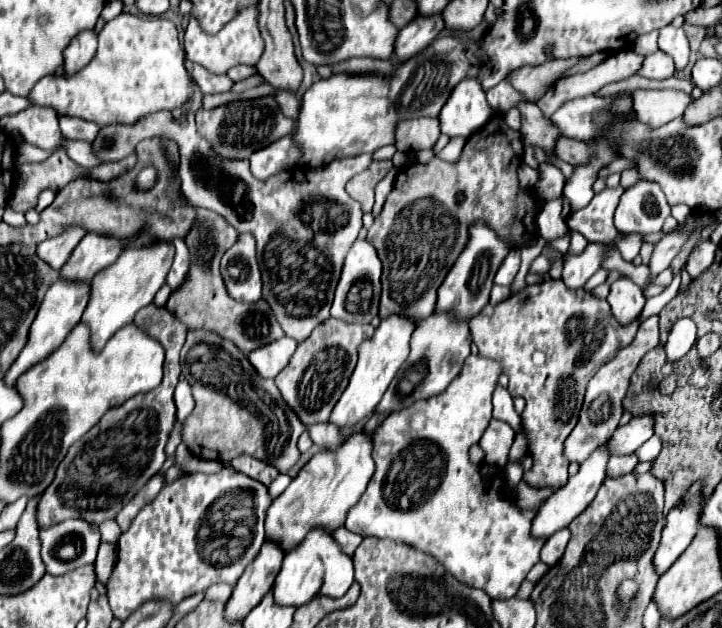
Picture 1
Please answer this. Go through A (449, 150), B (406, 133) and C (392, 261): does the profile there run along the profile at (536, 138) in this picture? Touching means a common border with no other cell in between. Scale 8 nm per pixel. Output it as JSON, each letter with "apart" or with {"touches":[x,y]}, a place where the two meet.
{"A":"apart","B":"apart","C":{"touches":[521,137]}}

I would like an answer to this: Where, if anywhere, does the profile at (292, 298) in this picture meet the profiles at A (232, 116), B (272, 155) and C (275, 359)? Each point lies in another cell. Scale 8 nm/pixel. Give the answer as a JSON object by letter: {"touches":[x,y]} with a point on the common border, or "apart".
{"A":{"touches":[211,143]},"B":{"touches":[269,176]},"C":{"touches":[292,338]}}

